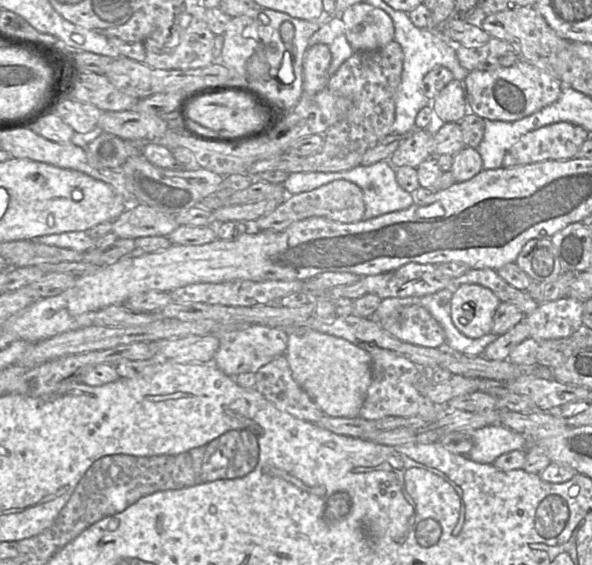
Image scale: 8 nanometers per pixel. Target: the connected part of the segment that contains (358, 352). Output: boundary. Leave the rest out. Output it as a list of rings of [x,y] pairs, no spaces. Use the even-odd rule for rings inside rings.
[[[308,330],[288,334],[284,355],[294,381],[325,415],[358,416],[372,380],[373,359],[367,351],[343,338]]]

